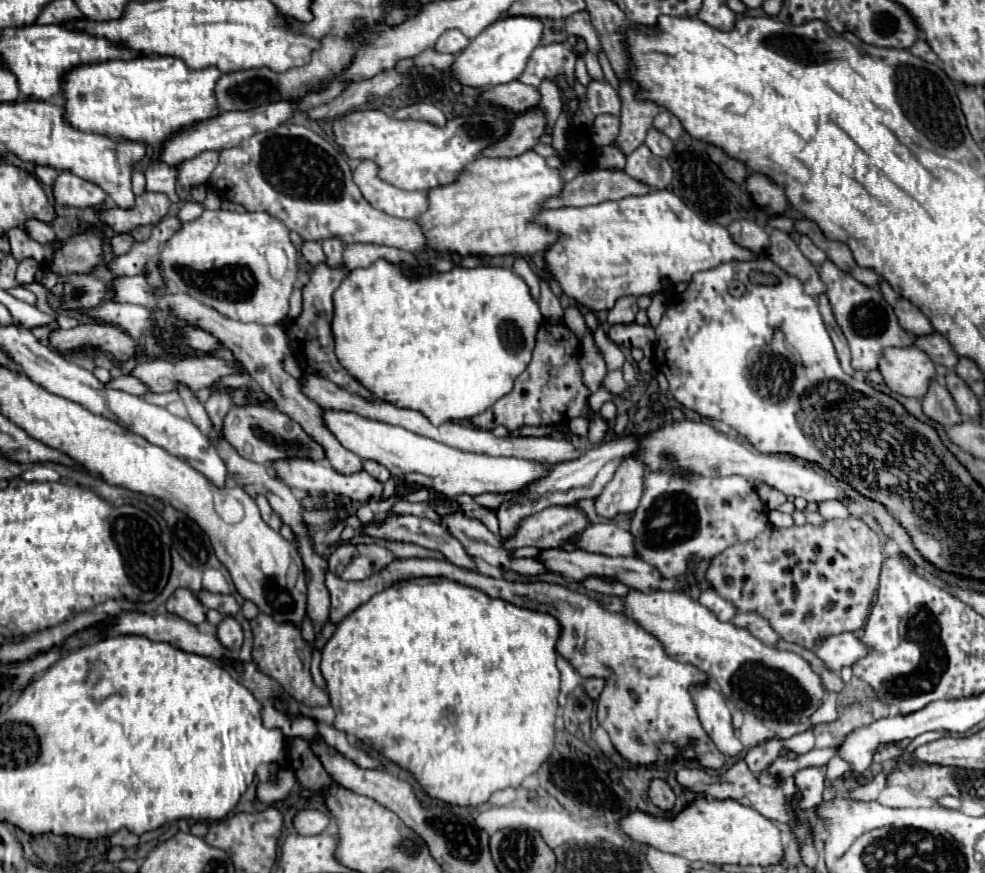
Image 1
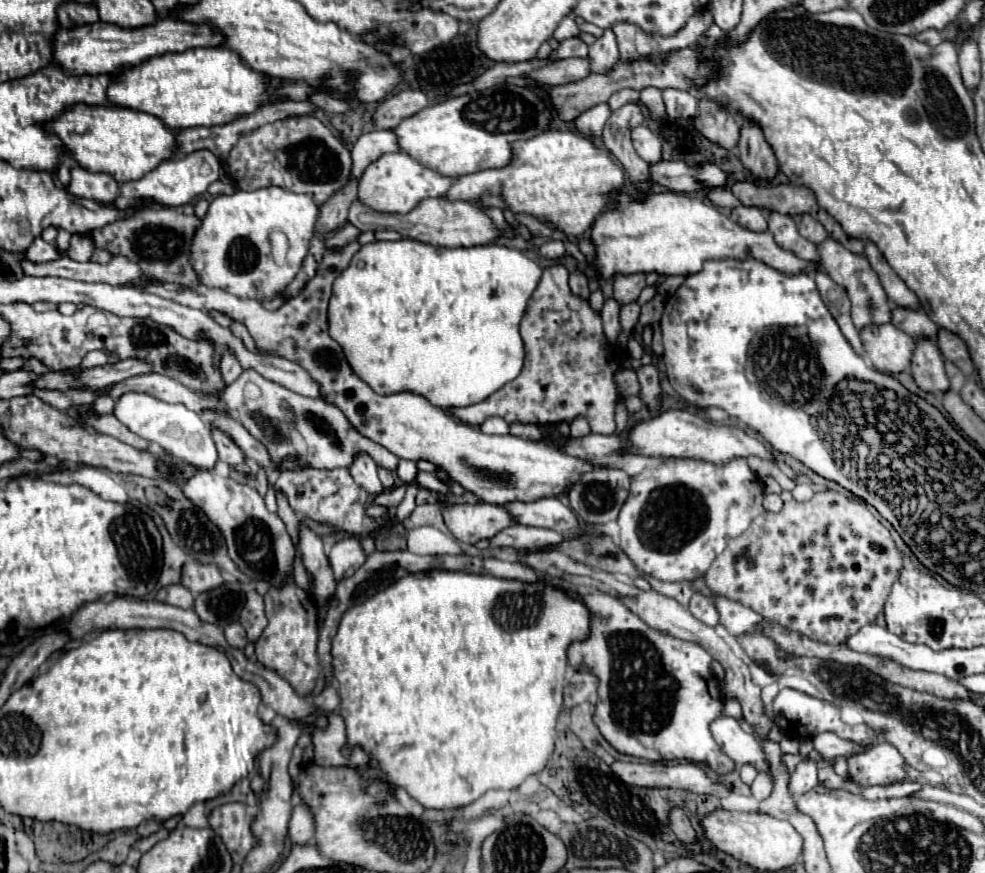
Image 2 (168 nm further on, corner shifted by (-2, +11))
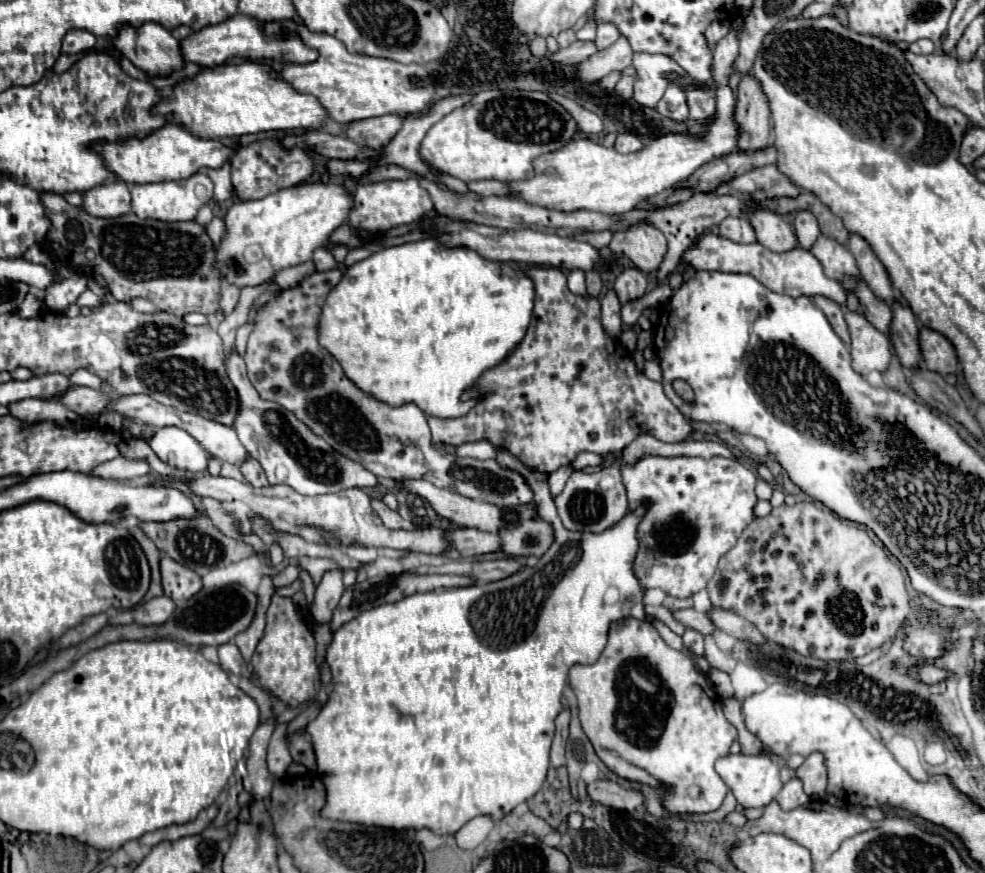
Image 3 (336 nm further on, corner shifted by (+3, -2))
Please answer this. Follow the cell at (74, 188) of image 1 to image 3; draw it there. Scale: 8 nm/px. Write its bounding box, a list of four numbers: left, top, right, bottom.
[84,180,132,218]

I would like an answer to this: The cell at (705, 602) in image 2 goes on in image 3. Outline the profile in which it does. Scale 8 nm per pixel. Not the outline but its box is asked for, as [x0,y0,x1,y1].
[682,630,704,656]

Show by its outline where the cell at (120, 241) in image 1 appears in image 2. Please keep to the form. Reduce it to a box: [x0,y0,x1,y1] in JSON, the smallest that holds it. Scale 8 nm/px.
[89,205,199,285]

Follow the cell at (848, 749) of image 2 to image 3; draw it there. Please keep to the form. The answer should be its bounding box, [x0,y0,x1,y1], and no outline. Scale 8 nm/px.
[796,752,826,800]

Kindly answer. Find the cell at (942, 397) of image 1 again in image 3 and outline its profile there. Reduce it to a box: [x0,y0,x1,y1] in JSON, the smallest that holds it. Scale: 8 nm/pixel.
[890,300,920,370]

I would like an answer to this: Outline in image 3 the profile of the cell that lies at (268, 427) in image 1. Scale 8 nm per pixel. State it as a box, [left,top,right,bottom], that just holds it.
[52,384,110,416]

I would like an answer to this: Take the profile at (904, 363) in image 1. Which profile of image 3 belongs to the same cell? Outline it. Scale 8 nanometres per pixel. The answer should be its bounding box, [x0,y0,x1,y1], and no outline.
[844,312,890,376]

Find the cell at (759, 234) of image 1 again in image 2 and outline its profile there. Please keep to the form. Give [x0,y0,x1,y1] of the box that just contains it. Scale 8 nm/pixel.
[731,205,767,233]

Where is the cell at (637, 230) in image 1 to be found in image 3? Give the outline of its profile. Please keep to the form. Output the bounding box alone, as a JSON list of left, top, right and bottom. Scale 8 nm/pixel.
[682,234,846,306]

